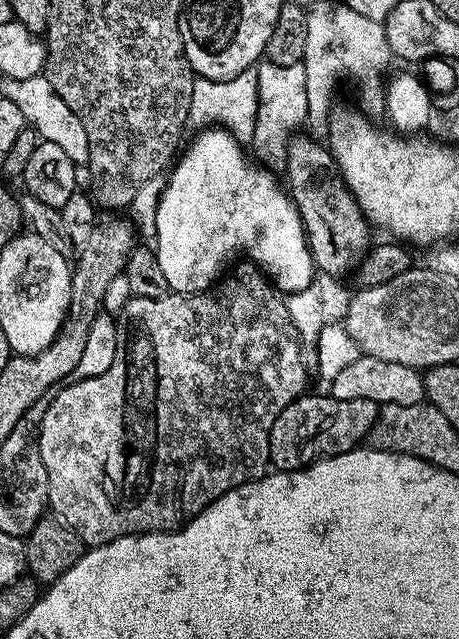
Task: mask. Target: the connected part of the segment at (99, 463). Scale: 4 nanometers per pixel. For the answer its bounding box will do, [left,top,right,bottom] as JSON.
[39,263,306,546]

